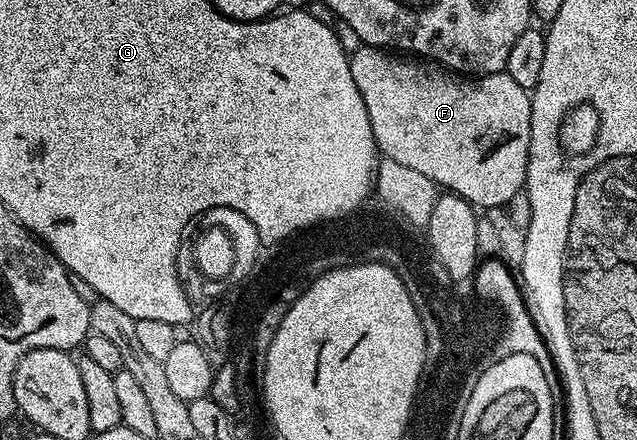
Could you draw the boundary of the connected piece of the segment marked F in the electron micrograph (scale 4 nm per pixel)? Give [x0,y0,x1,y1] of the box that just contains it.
[348,44,532,208]

